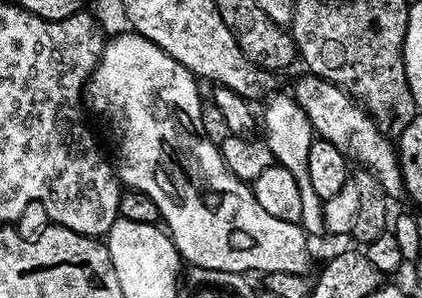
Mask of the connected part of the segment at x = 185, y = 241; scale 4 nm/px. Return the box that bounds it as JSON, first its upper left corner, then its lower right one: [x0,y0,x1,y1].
[85,30,309,274]

